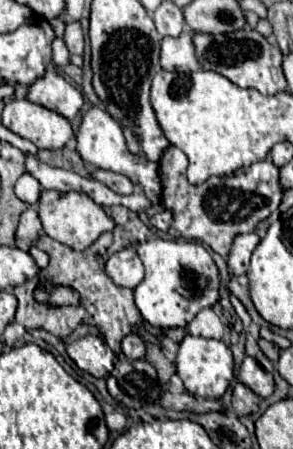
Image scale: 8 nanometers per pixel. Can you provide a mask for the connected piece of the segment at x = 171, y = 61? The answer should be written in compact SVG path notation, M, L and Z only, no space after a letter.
M181 32L177 38L165 36L161 42L161 66L165 70L193 72L201 70L201 64L193 46L193 32Z

